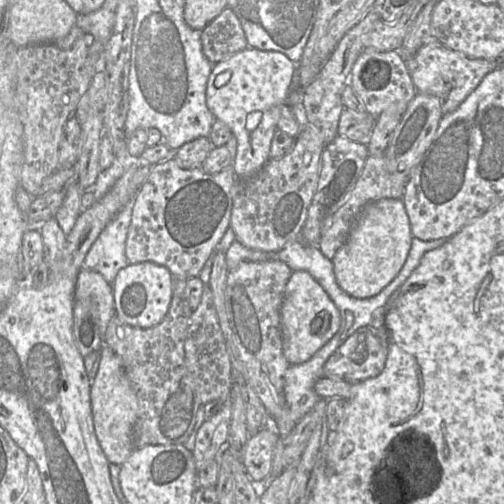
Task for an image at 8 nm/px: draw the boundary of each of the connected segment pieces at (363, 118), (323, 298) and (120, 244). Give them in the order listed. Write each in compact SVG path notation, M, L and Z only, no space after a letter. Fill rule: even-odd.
M344 108L339 118L337 134L351 141L367 144L375 123L376 118L367 111Z
M293 271L281 305L283 354L290 365L309 360L336 334L340 324L340 312L322 286L307 271Z
M132 203L123 207L97 237L84 260L84 267L99 272L113 284L122 268L129 265L125 254L132 219Z

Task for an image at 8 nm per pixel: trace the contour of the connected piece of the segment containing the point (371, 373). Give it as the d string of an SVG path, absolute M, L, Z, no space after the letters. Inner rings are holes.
M371 325L361 327L328 358L324 376L350 383L375 378L383 371L387 354L386 329Z

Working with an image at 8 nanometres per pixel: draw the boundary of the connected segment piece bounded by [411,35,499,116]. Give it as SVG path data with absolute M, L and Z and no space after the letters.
M431 35L429 41L423 44L412 60L411 76L417 93L434 95L440 100L444 116L455 111L483 77L497 66L498 60L469 58L447 48Z

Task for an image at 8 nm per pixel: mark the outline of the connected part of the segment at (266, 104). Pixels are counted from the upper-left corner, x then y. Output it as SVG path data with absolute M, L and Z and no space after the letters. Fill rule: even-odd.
M247 47L227 59L213 63L206 88L206 104L215 119L223 121L231 130L237 141L237 150L232 166L237 180L246 180L254 176L270 159L272 138L277 129L277 120L280 105L287 103L291 92L291 83L297 72L297 64L279 51L260 50ZM222 73L229 74L228 83L220 88L214 85L216 76Z

